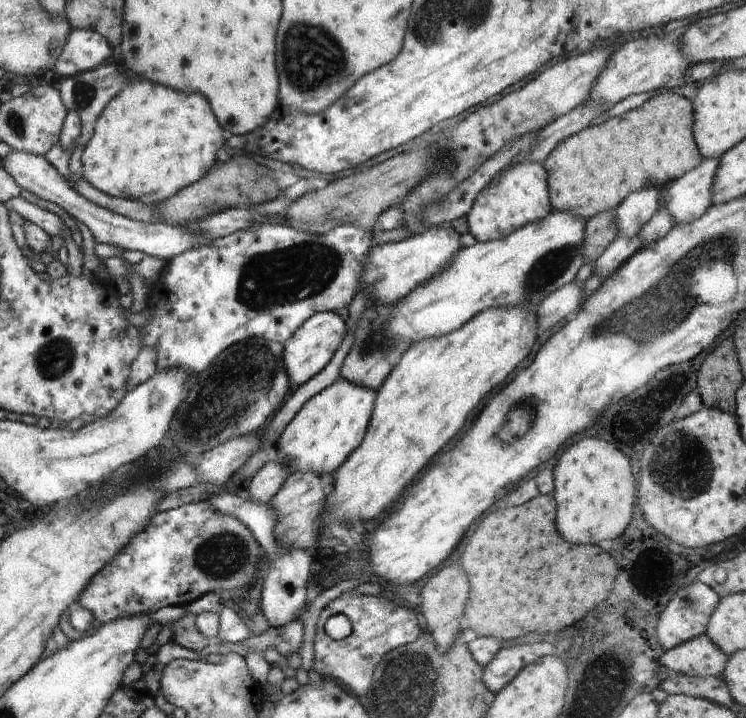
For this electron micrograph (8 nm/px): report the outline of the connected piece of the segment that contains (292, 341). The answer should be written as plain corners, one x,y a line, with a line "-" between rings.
334,311
316,313
310,316
300,328
286,340
282,350
284,370
288,374
290,386
296,388
316,376
332,360
346,336
346,321

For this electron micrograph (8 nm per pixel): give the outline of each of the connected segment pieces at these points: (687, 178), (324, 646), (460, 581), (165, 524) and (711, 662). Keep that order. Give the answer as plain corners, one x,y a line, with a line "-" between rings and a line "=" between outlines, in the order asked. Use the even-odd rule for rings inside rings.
703,158
694,170
668,184
664,208
672,216
673,226
698,220
712,206
712,186
718,165
719,158
=
342,593
330,601
319,614
313,641
315,647
312,669
324,678
342,682
350,688
350,692
364,696
370,688
376,665
382,660
382,656
398,648
400,644
408,644
418,638
421,629
415,613
415,608
406,604
397,606
390,597
-
332,614
344,614
349,618
351,633
348,638
334,640
326,634
324,624
=
448,564
442,570
438,570
431,579
426,582
421,592
422,602
418,606
418,610
422,611
428,629
432,632
434,640
436,640
436,648
438,652
446,652
450,648
450,644
454,642
454,636
458,634
460,626
462,626
462,610
468,598
468,576
466,572
460,568
460,564
=
206,501
185,504
154,514
147,528
132,536
132,540
122,546
122,552
90,578
73,608
80,606
87,609
94,618
94,624
101,625
128,616
152,615
168,605
185,607
209,592
234,592
250,586
259,575
263,558
263,548
241,520
218,514
214,506
=
701,634
664,651
659,661
670,672
688,676
720,677
726,668
727,660
727,654
724,654
707,634

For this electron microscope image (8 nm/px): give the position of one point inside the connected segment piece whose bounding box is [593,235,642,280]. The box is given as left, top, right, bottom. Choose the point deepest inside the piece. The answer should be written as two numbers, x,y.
622,248

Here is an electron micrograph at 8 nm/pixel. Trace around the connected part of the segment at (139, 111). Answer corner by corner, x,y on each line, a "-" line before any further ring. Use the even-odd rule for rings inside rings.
150,80
126,81
124,90
98,116
94,132
82,152
82,179
114,198
160,204
180,190
198,182
217,163
216,152
224,147
223,128
202,94
184,94

